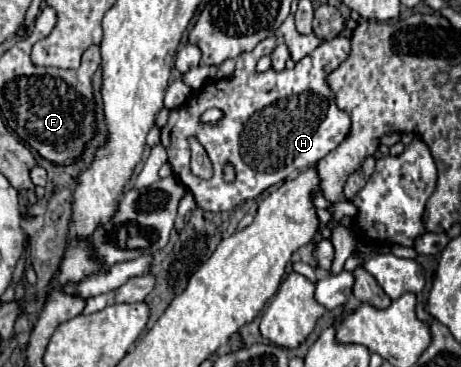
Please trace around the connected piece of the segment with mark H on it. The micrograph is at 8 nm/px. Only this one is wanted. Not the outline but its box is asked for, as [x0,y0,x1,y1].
[160,36,350,212]

